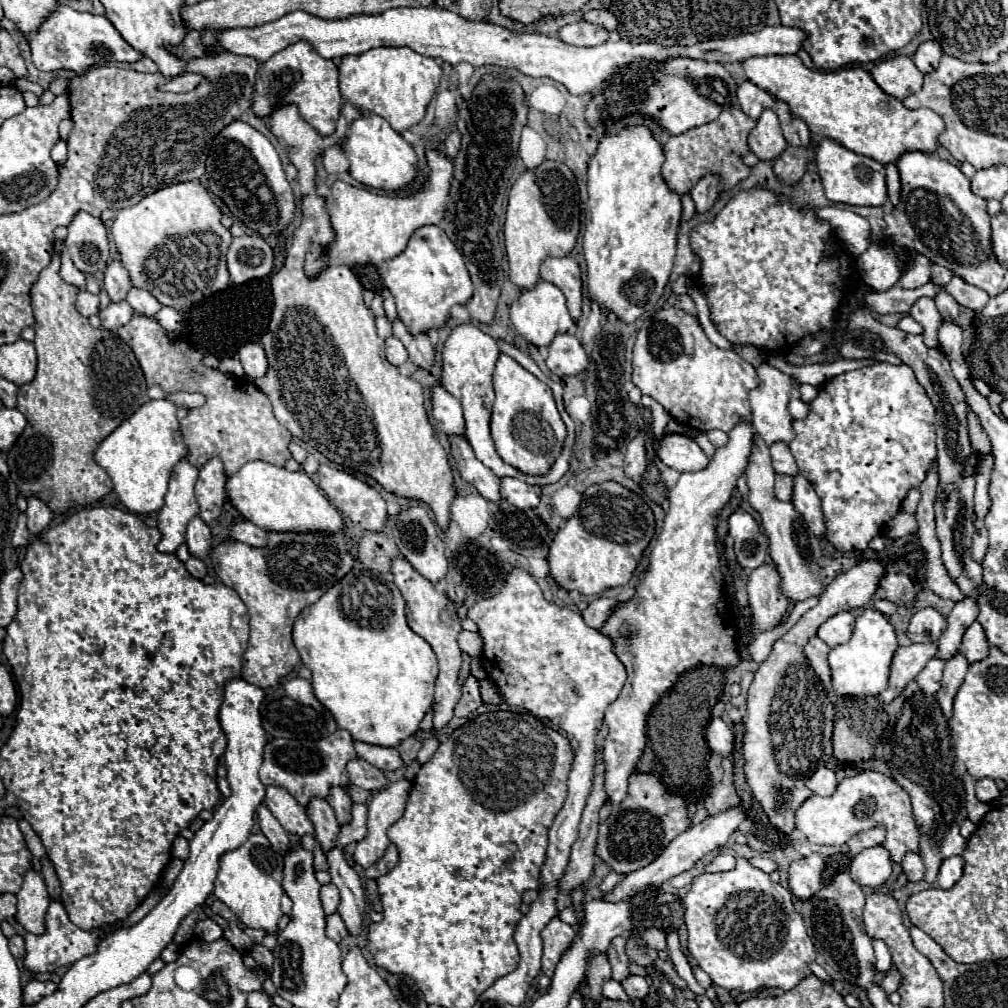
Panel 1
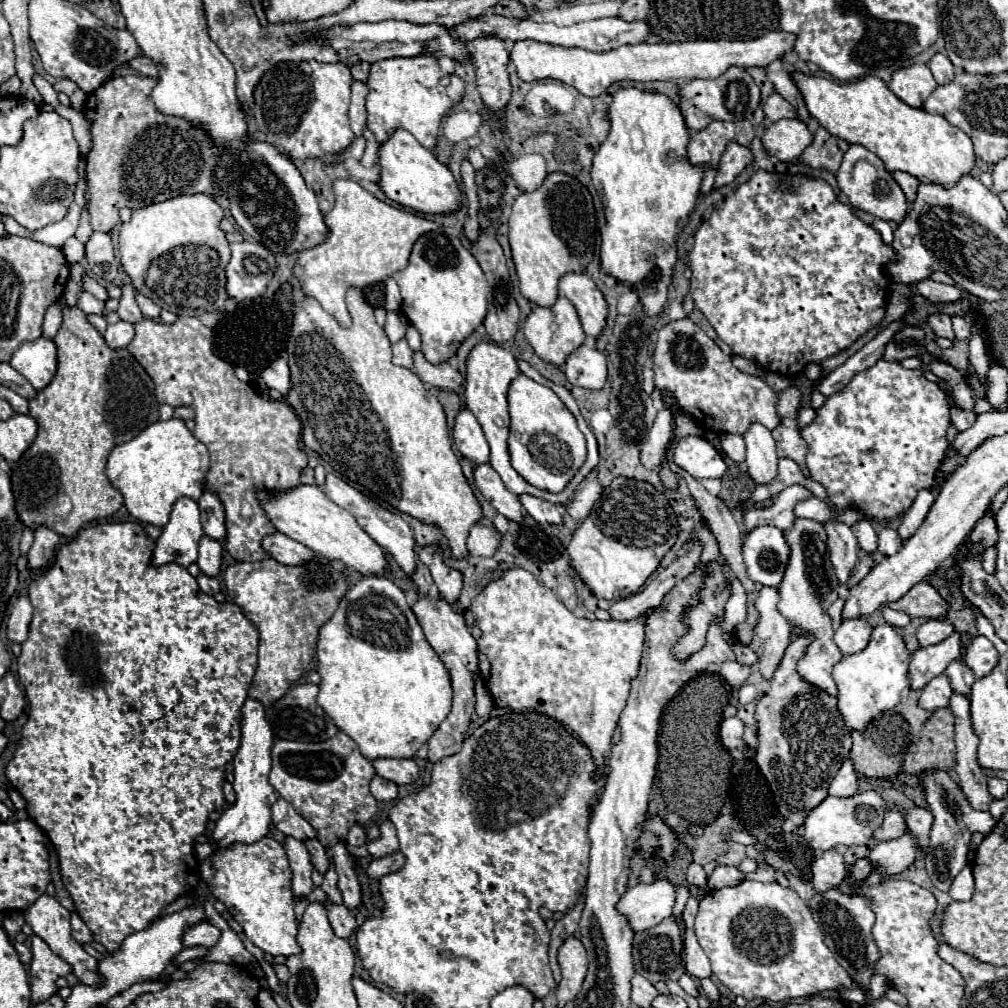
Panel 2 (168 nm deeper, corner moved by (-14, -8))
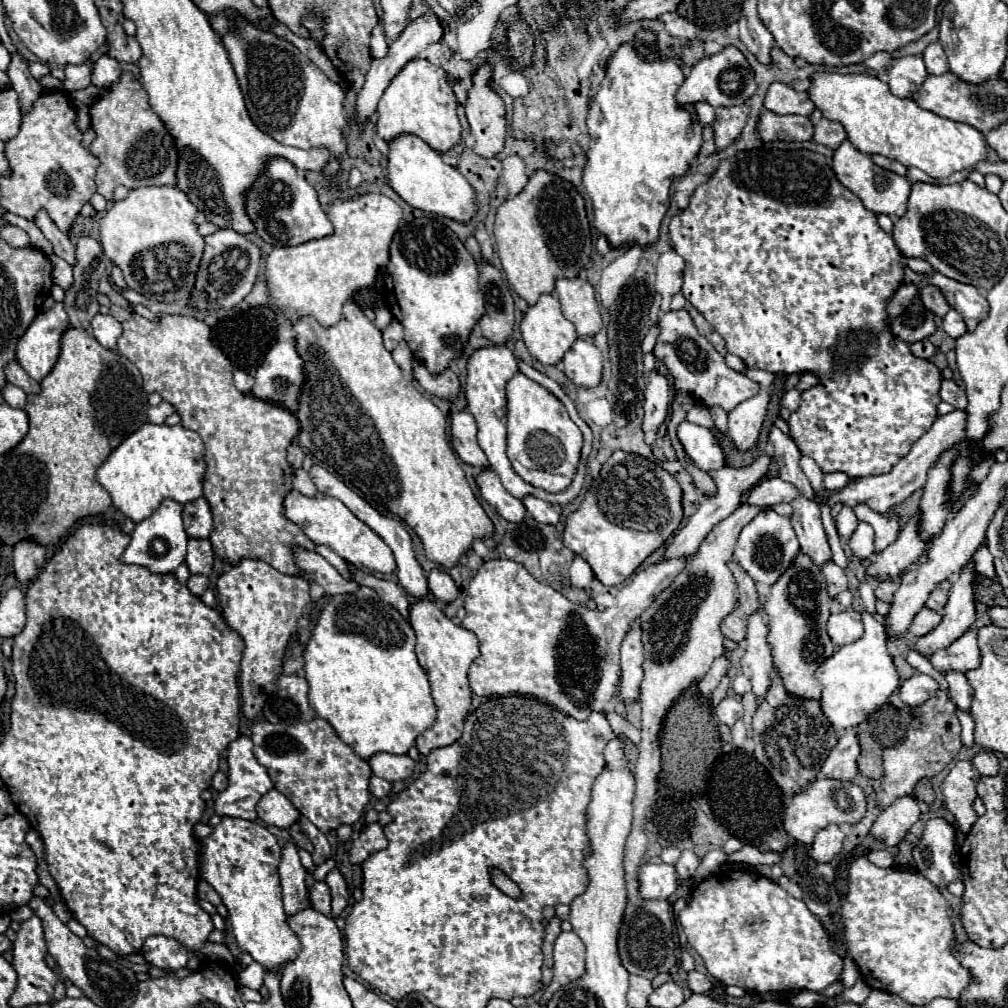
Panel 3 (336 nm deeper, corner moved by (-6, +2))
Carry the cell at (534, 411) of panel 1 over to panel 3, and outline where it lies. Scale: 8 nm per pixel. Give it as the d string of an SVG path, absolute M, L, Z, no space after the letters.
M517 372L507 382L507 458L513 470L537 488L561 492L575 476L581 446L581 430L569 418L563 402L535 380Z

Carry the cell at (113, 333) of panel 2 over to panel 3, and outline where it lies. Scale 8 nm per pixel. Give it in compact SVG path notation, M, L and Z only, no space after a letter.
M97 314L97 316L91 320L91 326L93 326L93 336L99 340L99 344L105 346L105 348L115 350L117 338L119 338L121 332L123 332L121 324L119 324L113 316Z

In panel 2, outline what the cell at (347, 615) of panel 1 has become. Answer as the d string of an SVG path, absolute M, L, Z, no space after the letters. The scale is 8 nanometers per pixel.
M365 576L365 578L361 578L351 590L347 590L347 594L339 602L339 608L335 610L335 614L323 624L323 628L319 632L319 642L317 642L317 672L321 676L317 704L331 716L331 720L335 720L335 726L341 732L345 732L349 738L355 740L355 744L359 746L361 754L367 760L377 760L377 758L413 758L415 752L419 750L419 746L425 744L431 738L431 734L439 728L439 724L445 720L445 716L451 710L451 680L449 680L447 668L443 666L443 662L439 660L435 650L425 640L423 630L421 630L413 610L405 602L405 594L391 580L387 580L383 576Z

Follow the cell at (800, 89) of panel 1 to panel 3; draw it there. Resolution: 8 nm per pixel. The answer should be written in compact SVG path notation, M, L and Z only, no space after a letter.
M815 72L807 94L821 114L831 122L839 122L851 144L867 156L881 154L907 168L915 166L939 180L987 158L987 144L983 144L983 134L979 130L923 110L911 98L893 96L889 86L877 76Z

